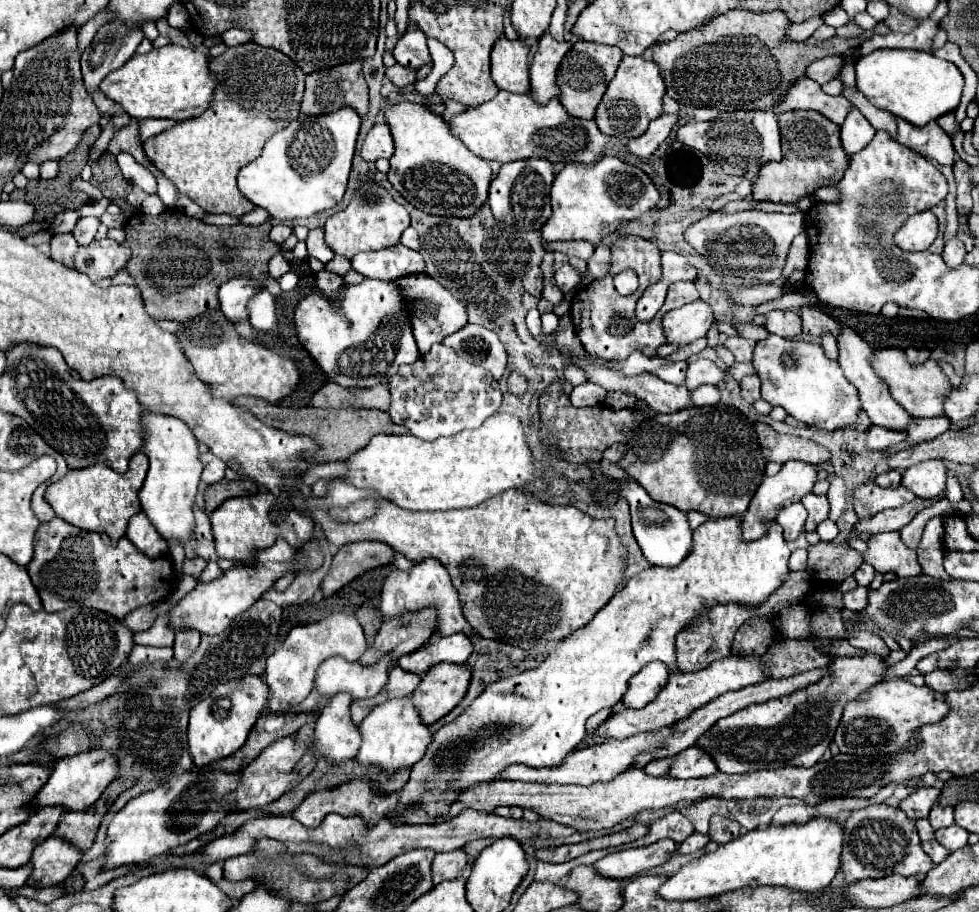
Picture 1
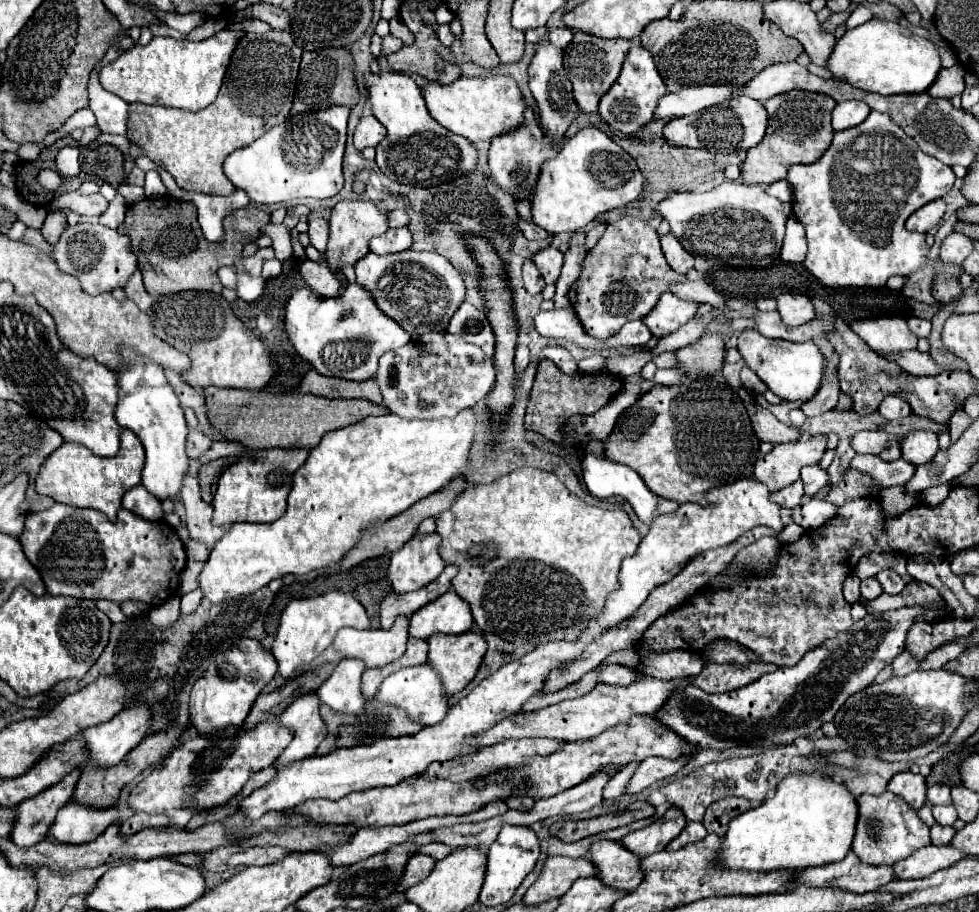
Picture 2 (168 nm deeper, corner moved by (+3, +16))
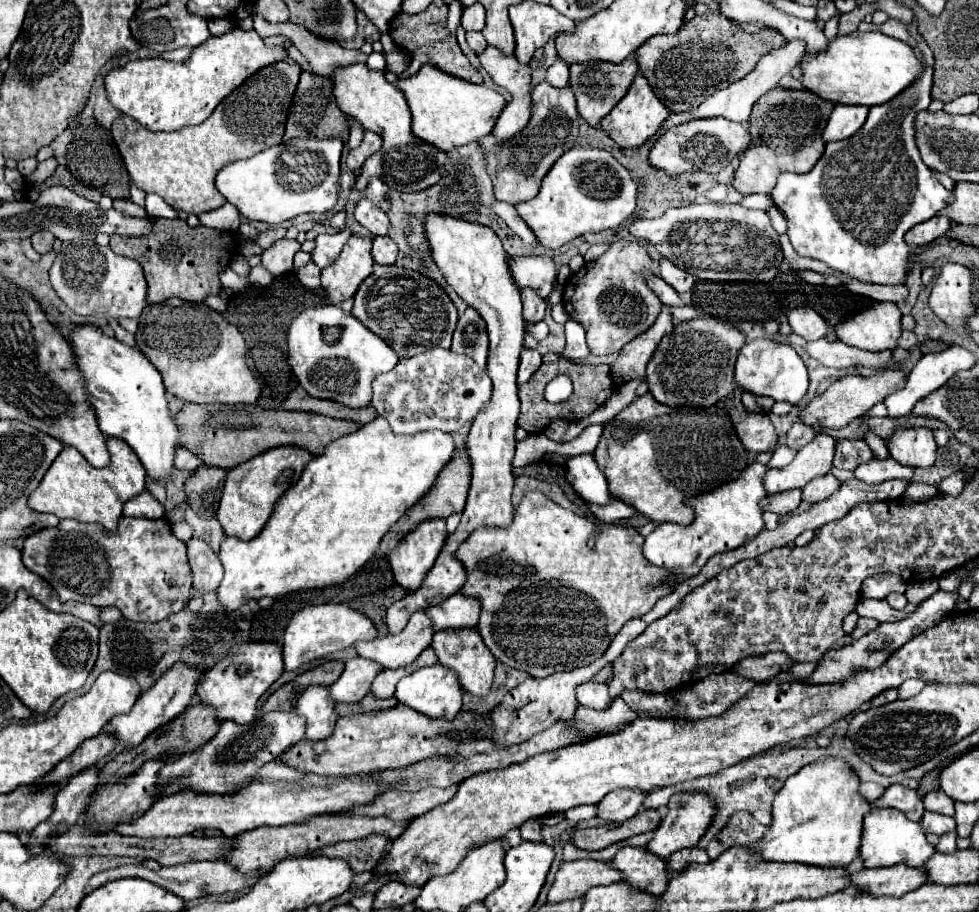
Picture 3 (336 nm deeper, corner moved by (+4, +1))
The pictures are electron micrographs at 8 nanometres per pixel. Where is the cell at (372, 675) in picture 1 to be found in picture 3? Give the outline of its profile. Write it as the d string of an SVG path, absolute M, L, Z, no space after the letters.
M417 611L401 633L375 637L371 641L359 641L355 649L361 657L373 659L385 669L407 667L431 645L433 633L435 631L425 611Z

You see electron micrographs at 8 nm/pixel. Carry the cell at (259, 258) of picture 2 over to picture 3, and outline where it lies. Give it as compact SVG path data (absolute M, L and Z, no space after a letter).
M279 239L261 255L261 263L271 275L281 275L293 269L293 257L301 249L297 239Z

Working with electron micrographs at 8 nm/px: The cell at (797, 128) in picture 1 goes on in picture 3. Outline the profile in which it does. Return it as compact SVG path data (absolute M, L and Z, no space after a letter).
M775 87L767 91L755 105L749 117L749 135L753 135L753 147L743 151L739 157L739 167L733 175L733 187L741 195L769 193L775 187L777 175L781 171L807 173L823 155L825 143L821 133L833 111L833 103L817 97L811 91L789 91Z

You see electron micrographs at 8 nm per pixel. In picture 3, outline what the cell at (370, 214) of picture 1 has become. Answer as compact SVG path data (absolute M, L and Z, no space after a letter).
M351 237L341 255L321 273L321 287L325 289L327 303L339 305L353 297L371 273L371 267L371 239Z

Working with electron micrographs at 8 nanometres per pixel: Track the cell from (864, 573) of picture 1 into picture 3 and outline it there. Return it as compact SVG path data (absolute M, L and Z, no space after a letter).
M883 573L883 575L873 575L869 579L865 579L863 587L861 587L861 595L865 599L885 599L889 593L893 591L899 591L899 593L905 593L905 583L901 577L897 575L889 575L889 573Z

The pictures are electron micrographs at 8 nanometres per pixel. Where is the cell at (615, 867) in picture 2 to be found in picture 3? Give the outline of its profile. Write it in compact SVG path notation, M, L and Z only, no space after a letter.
M627 845L615 855L611 863L635 889L661 895L661 891L665 891L669 883L667 859L653 855L645 847Z

